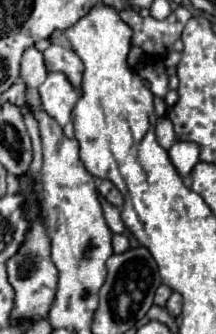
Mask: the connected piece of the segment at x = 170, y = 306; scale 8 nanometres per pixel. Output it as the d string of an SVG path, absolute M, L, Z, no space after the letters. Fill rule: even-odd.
M173 292L171 296L169 296L169 300L167 300L167 304L165 304L165 310L175 318L175 316L179 316L181 314L181 302L183 302L183 298L181 298L181 294L177 294L177 292Z

